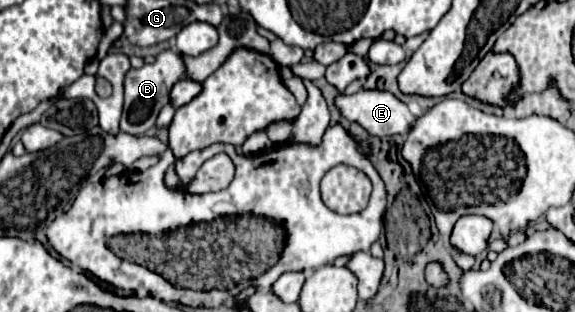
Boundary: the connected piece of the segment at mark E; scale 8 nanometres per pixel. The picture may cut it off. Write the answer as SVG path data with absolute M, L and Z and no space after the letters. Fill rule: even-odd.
M359 91L355 95L339 95L335 105L349 121L359 123L375 137L407 135L417 117L389 91Z

